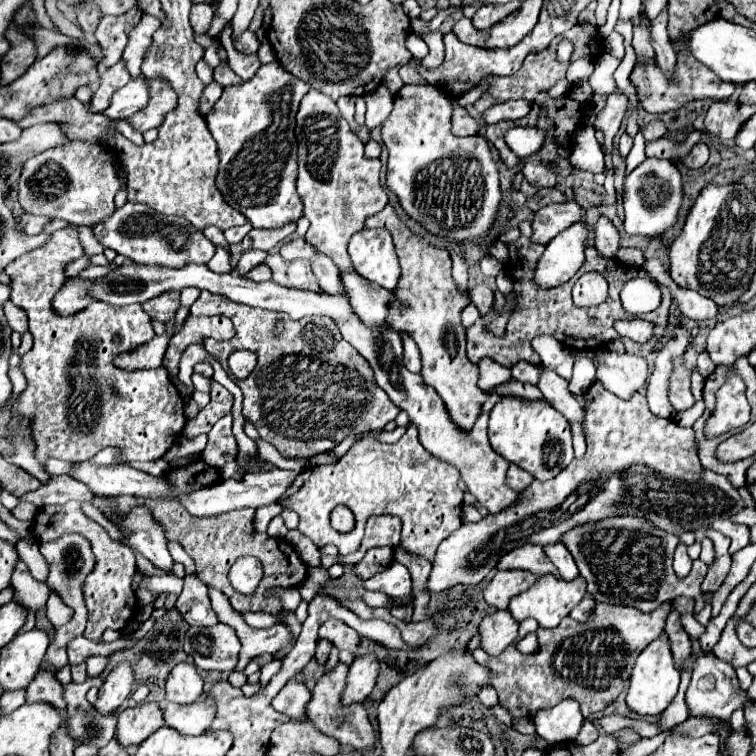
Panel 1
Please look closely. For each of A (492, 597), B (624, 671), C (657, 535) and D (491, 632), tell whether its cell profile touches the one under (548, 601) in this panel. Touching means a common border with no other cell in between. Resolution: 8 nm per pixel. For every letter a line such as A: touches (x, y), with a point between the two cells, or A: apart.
A: touches (521, 592)
B: touches (554, 626)
C: touches (585, 582)
D: touches (513, 616)

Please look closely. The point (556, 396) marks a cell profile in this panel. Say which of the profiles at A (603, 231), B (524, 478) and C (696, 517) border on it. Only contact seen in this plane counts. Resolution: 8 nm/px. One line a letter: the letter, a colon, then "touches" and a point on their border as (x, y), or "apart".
A: apart
B: apart
C: touches (584, 416)

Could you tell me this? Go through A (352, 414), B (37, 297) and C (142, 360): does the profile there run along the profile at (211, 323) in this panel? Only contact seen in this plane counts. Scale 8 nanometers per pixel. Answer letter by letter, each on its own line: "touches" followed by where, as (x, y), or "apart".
A: touches (217, 315)
B: touches (166, 369)
C: touches (166, 349)

